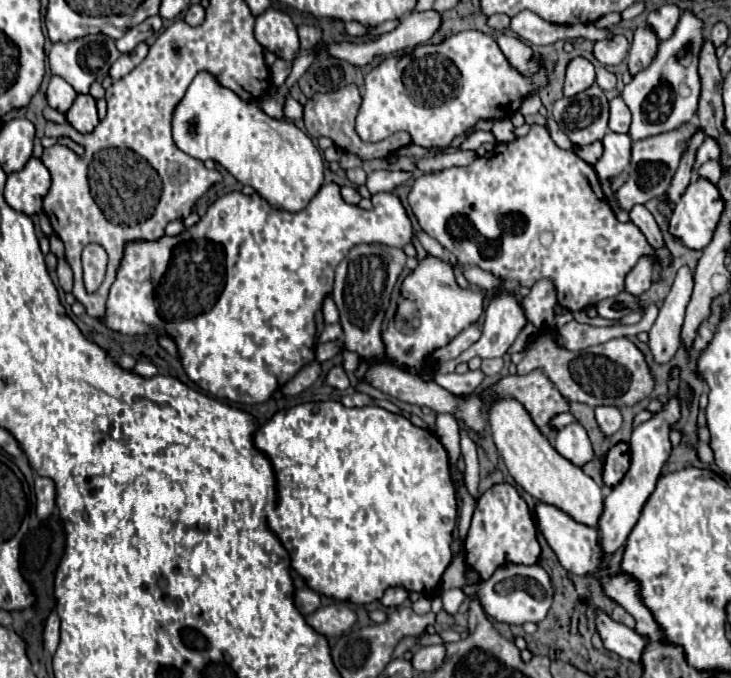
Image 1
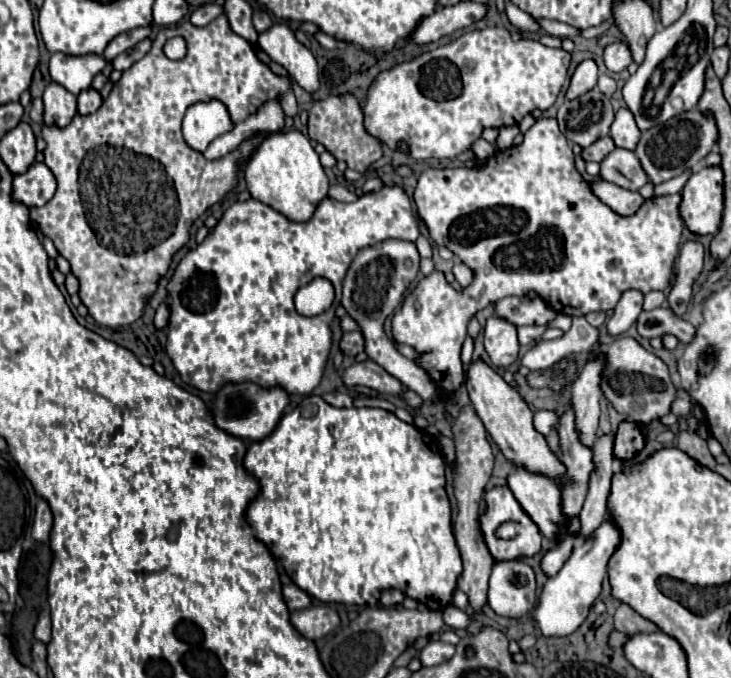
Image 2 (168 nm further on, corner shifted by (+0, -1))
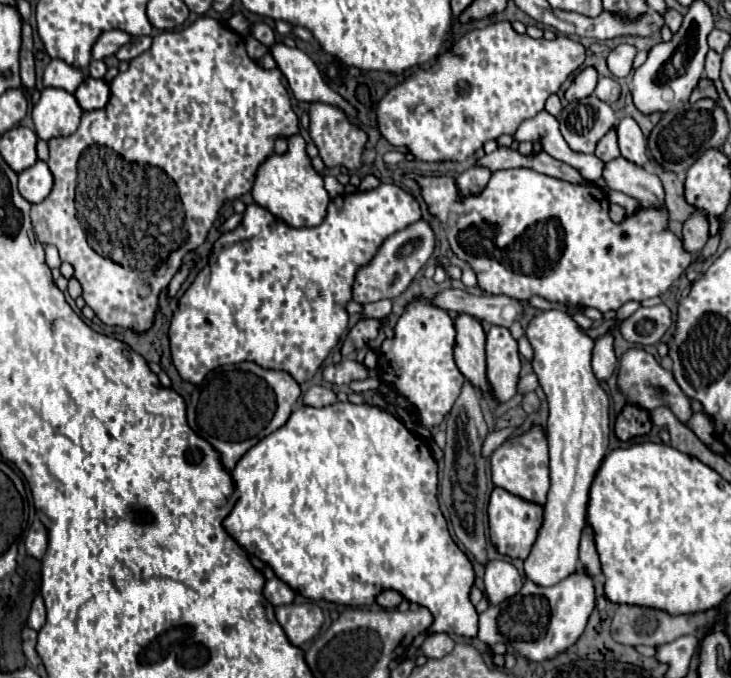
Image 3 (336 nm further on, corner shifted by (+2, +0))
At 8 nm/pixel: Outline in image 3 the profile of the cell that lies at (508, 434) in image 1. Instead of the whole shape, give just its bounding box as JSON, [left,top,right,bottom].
[455,313,489,397]

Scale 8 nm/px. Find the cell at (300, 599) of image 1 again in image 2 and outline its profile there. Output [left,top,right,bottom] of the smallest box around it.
[283,584,311,610]

